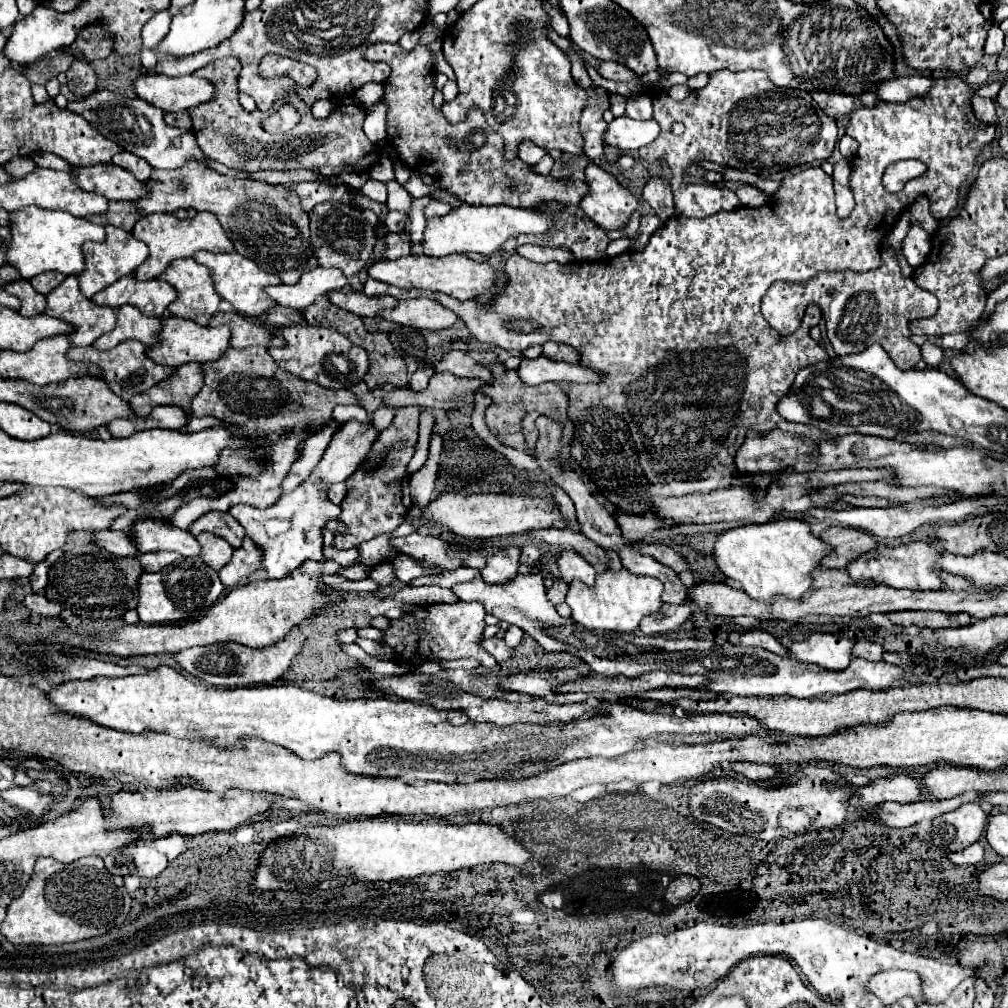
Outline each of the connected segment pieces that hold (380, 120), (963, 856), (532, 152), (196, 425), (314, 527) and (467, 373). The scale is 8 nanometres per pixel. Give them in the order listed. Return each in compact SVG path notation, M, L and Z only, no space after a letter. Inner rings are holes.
M383 100L367 108L363 130L371 142L379 142L385 138L385 116L387 116L387 106Z
M975 842L961 852L947 854L947 858L951 858L953 864L977 864L983 858L983 846L979 842Z
M523 142L523 146L519 146L519 160L527 162L527 164L537 164L541 160L541 156L545 154L543 148L535 146L533 142Z
M191 418L189 432L197 432L203 428L211 428L211 426L223 426L223 422L217 418Z
M349 420L331 440L321 462L315 466L305 484L299 484L291 494L283 494L279 502L271 508L253 508L247 504L237 504L229 510L233 518L245 528L245 534L263 548L263 566L269 578L283 578L297 566L308 560L323 562L323 528L329 520L339 516L339 506L331 504L327 490L335 482L347 480L359 466L359 462L371 452L373 442L377 440L379 430L371 424L361 424Z
M459 350L445 352L443 358L437 362L435 372L449 372L459 378L479 378L483 382L491 382L491 372Z

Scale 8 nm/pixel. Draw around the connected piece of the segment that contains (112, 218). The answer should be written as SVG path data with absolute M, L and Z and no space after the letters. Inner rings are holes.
M109 202L107 214L91 214L91 218L87 218L87 220L101 224L101 226L111 224L111 226L131 232L139 218L141 218L141 214L137 212L137 208L131 202Z

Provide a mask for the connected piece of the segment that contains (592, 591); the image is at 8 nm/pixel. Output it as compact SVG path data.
M627 568L603 570L595 578L595 586L583 586L583 582L571 582L565 602L571 608L571 618L589 630L615 630L633 632L641 618L657 614L661 608L663 584L657 578L635 576Z

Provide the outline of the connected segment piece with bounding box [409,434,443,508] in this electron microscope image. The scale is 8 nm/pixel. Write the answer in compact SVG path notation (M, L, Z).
M433 434L430 440L429 457L424 466L409 478L409 489L413 504L421 508L430 501L435 488L438 473L438 462L442 452L443 439Z

